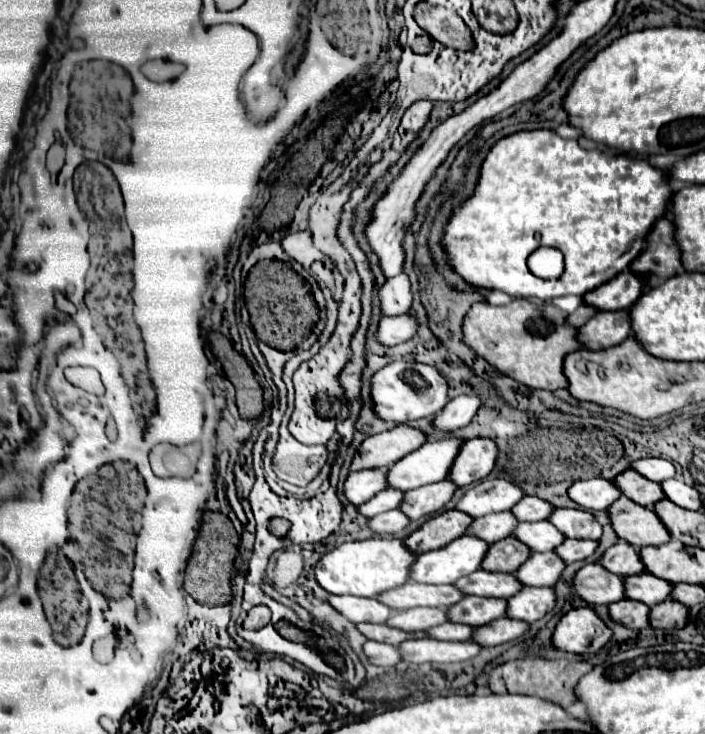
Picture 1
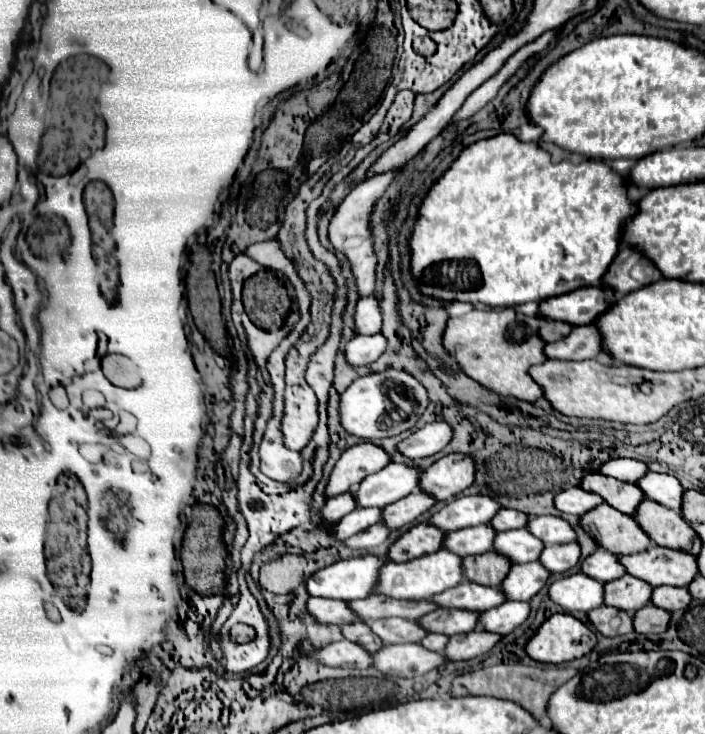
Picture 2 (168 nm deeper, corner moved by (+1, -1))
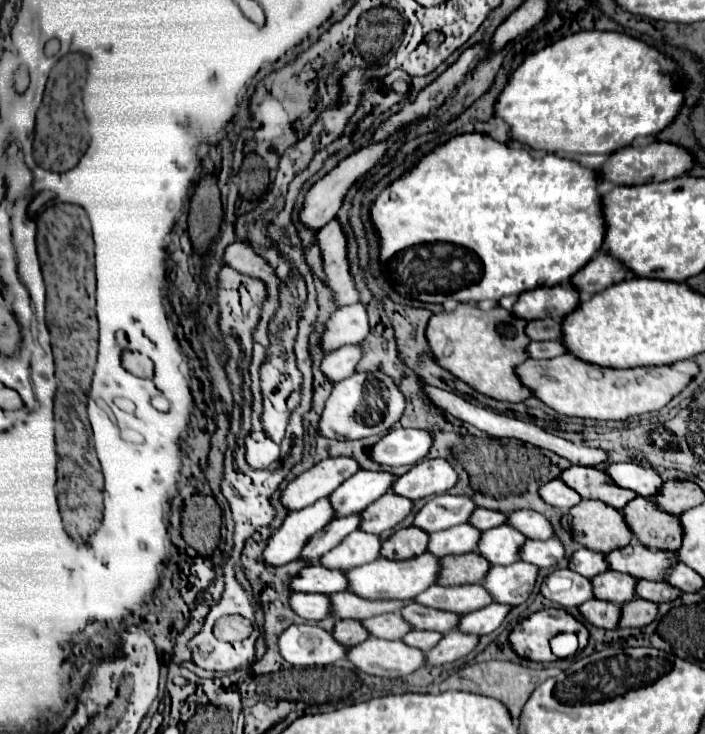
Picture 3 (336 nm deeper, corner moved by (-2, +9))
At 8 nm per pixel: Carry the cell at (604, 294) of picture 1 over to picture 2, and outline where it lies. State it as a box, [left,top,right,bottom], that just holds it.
[537,286,611,326]

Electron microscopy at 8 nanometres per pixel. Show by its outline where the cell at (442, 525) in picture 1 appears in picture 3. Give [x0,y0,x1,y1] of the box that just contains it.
[380,526,430,560]

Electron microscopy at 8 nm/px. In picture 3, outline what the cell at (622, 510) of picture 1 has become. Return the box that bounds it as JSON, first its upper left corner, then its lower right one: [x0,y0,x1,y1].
[568,500,634,554]

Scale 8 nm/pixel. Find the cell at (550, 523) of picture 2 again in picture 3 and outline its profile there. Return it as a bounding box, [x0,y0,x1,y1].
[508,510,554,540]

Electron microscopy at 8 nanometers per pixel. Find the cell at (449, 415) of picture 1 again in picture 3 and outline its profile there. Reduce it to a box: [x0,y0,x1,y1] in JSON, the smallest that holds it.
[372,428,434,466]

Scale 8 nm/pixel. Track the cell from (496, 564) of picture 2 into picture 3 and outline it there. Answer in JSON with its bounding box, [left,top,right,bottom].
[440,552,490,586]

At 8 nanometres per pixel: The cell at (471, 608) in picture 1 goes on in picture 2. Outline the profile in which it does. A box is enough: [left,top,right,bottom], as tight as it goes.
[421,608,479,634]

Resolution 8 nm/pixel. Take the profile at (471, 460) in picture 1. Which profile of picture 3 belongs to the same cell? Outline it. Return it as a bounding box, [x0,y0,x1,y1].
[394,458,458,500]

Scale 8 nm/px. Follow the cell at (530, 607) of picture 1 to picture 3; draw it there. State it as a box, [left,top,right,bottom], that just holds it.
[460,602,512,636]

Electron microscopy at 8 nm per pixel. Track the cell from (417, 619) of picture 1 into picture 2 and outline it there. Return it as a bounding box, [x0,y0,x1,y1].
[369,618,427,644]

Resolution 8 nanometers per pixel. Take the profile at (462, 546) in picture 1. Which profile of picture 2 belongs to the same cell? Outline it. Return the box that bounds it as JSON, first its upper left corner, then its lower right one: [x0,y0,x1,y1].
[373,550,463,600]

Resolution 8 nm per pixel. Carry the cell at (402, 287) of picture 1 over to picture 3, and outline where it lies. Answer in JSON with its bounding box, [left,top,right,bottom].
[322,304,370,352]

